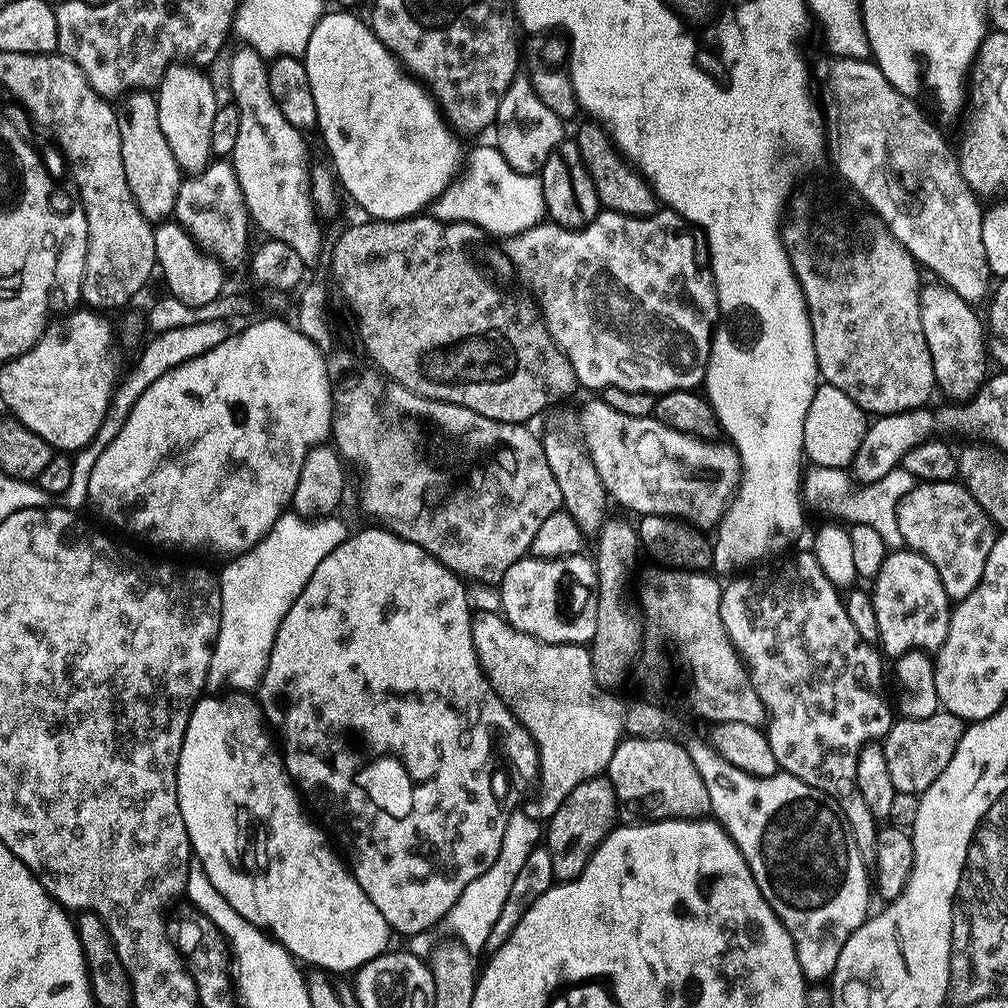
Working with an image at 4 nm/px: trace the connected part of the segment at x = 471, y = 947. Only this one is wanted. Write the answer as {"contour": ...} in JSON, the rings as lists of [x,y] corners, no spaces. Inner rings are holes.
{"contour":[[[523,810],[513,811],[509,815],[506,834],[502,834],[502,850],[498,850],[498,858],[494,858],[494,866],[490,866],[486,874],[474,878],[474,882],[470,882],[466,890],[462,890],[458,902],[454,902],[446,917],[446,925],[448,924],[449,930],[456,935],[453,937],[468,952],[479,954],[480,951],[483,953],[487,949],[490,930],[494,930],[494,922],[498,922],[498,914],[502,914],[502,906],[510,894],[510,886],[514,886],[514,878],[518,875],[518,870],[522,870],[530,850],[537,848],[541,840],[541,821],[526,818]]]}

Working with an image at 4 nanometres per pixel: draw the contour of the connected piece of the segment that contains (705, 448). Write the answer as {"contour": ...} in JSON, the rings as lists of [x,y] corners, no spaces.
{"contour":[[[593,398],[584,409],[579,409],[578,415],[584,444],[598,470],[598,478],[602,478],[602,486],[615,503],[617,500],[622,507],[640,516],[670,516],[701,530],[712,530],[719,525],[742,481],[740,454],[731,443],[719,444],[721,441],[716,438],[704,440],[701,436],[679,432],[652,416],[630,418],[630,414],[618,414],[618,410],[606,406],[599,398]]]}

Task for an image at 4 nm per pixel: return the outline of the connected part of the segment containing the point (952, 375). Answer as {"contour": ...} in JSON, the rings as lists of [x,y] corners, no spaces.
{"contour":[[[939,282],[925,283],[920,290],[920,313],[922,314],[922,334],[926,334],[926,346],[930,346],[930,358],[934,362],[934,378],[936,379],[936,387],[942,393],[945,392],[946,397],[956,402],[964,402],[973,397],[980,389],[980,385],[989,375],[988,364],[990,365],[990,357],[986,347],[986,324],[976,313],[977,309],[973,305],[967,304],[962,298],[958,298],[958,294],[954,294],[954,290],[950,290],[950,286]]]}

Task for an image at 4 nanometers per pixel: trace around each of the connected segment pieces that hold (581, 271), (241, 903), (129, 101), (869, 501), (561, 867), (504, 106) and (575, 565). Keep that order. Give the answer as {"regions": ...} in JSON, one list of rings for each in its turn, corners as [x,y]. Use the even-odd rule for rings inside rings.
{"regions":[[[[658,210],[652,216],[627,216],[621,212],[601,211],[585,228],[563,228],[551,222],[535,224],[530,230],[503,241],[504,252],[512,259],[512,264],[528,279],[531,295],[540,306],[546,326],[554,342],[564,351],[574,370],[579,387],[599,390],[610,386],[622,386],[622,390],[638,390],[663,394],[677,392],[683,388],[696,390],[705,383],[708,374],[708,359],[712,349],[712,334],[720,318],[716,283],[712,280],[710,261],[702,251],[702,240],[697,229],[683,220],[677,212]]],[[[228,690],[223,694],[205,694],[194,706],[194,710],[190,714],[190,722],[186,726],[186,738],[182,742],[182,750],[176,767],[178,806],[182,810],[182,822],[186,822],[188,840],[192,843],[192,855],[195,863],[200,864],[202,870],[206,870],[206,878],[210,878],[210,882],[214,882],[214,890],[218,890],[218,894],[222,894],[222,898],[226,898],[226,902],[230,902],[230,906],[234,906],[234,910],[238,910],[238,914],[242,914],[242,918],[250,921],[255,928],[263,928],[291,956],[295,956],[297,961],[303,962],[305,965],[307,965],[306,963],[313,964],[316,970],[323,970],[328,974],[333,974],[332,972],[355,973],[356,969],[373,960],[375,956],[389,951],[390,929],[388,923],[386,918],[382,918],[382,914],[378,914],[378,906],[374,906],[374,902],[370,902],[370,898],[366,898],[362,886],[358,886],[358,882],[348,871],[347,863],[339,855],[336,857],[332,853],[332,848],[328,845],[329,837],[323,831],[320,833],[308,821],[308,816],[304,813],[305,805],[302,803],[301,793],[284,768],[281,749],[277,745],[276,748],[272,745],[273,737],[270,732],[270,737],[268,737],[267,731],[269,732],[269,729],[266,727],[264,713],[260,711],[258,701],[255,695],[249,694],[247,691]]],[[[148,90],[126,91],[115,105],[118,134],[122,138],[122,166],[126,169],[126,183],[138,210],[150,222],[162,222],[174,213],[182,173],[174,154],[166,143],[166,134],[158,123],[158,106],[155,95]]],[[[812,466],[802,476],[802,499],[809,509],[825,512],[828,516],[841,516],[844,520],[852,520],[853,525],[865,524],[870,526],[884,543],[885,549],[900,550],[905,547],[902,530],[898,526],[898,508],[900,501],[912,491],[914,479],[901,466],[890,470],[880,481],[874,484],[857,487],[852,492],[853,479],[842,468],[827,468],[826,466]]],[[[607,775],[590,778],[566,794],[562,806],[558,806],[558,810],[546,822],[546,847],[550,850],[550,862],[557,881],[573,880],[584,869],[594,850],[617,827],[616,812],[618,805],[614,786]]],[[[517,74],[510,82],[508,89],[502,94],[502,102],[498,102],[498,114],[494,131],[496,131],[495,147],[500,149],[502,158],[514,166],[522,174],[535,176],[546,166],[546,158],[566,138],[565,121],[549,110],[538,94],[534,94],[534,86],[528,81],[527,75]]],[[[587,555],[564,556],[560,560],[525,558],[514,562],[500,579],[500,612],[519,632],[551,644],[587,645],[596,633],[598,576]]]]}

